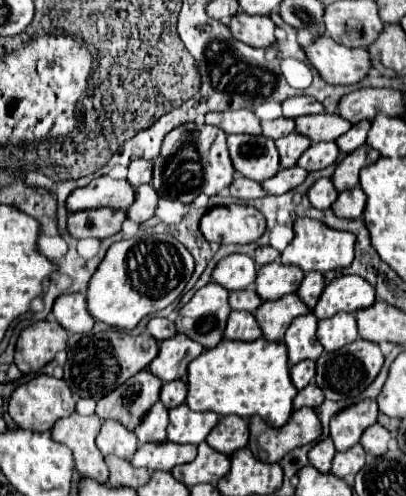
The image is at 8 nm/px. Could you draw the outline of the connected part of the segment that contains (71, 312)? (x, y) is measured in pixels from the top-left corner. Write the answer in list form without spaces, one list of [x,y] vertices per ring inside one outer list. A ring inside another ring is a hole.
[[[63,293],[53,305],[55,319],[73,333],[87,333],[93,327],[93,317],[87,313],[85,297],[81,293]]]

